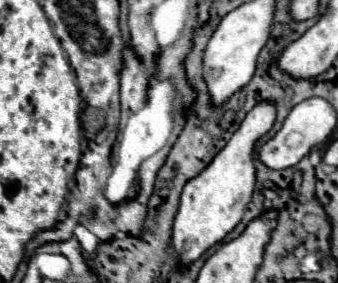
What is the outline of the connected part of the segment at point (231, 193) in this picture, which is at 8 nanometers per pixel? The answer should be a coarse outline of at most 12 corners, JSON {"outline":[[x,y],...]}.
{"outline":[[259,101],[185,183],[173,225],[181,263],[237,227],[255,187],[255,141],[275,123]]}

